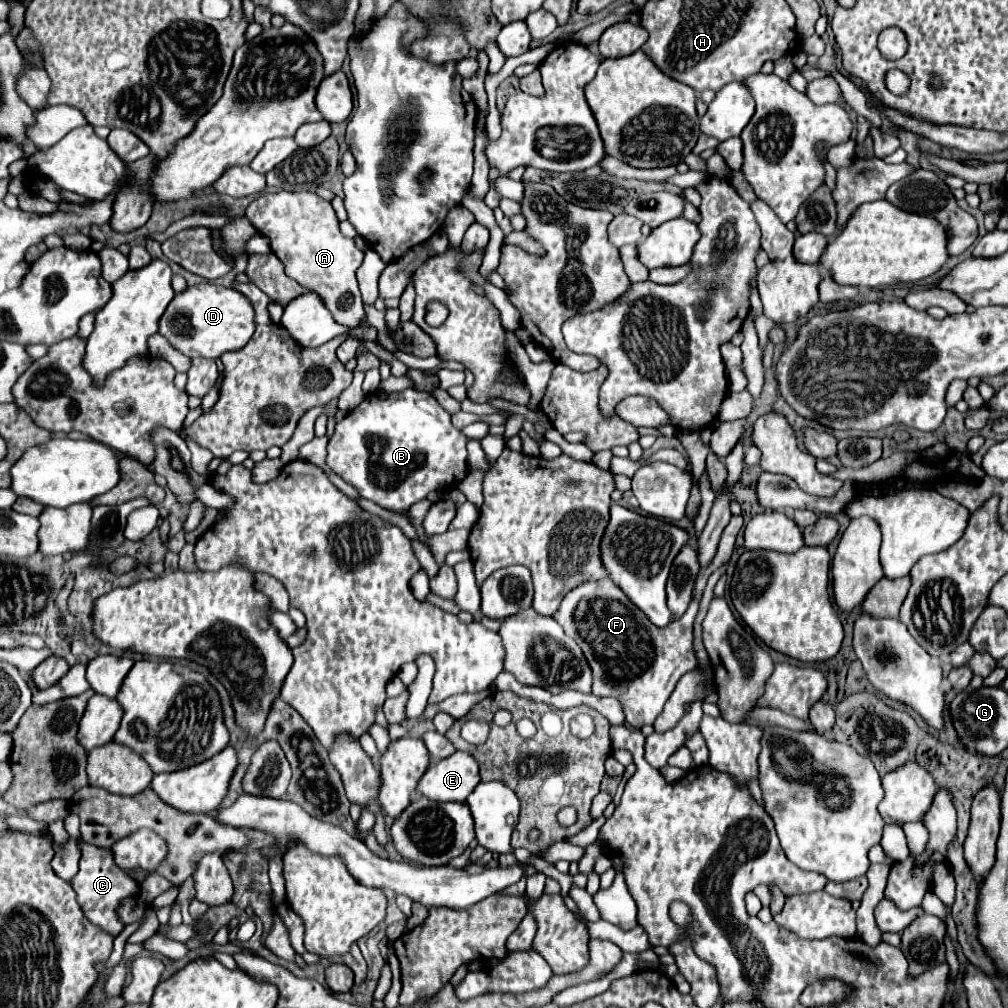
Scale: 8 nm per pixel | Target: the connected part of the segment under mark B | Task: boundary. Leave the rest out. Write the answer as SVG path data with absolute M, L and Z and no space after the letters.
M406 389L400 393L376 391L350 411L328 441L328 467L350 483L362 497L378 503L384 509L408 511L410 505L422 501L430 491L446 491L458 485L466 475L466 441L464 435L450 423L450 413L426 391Z

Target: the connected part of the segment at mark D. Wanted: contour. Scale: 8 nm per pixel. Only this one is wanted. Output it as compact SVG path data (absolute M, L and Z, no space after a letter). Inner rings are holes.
M200 283L194 287L188 287L184 293L176 293L168 309L164 311L160 319L160 335L168 339L168 343L178 349L180 353L188 357L206 357L206 359L218 359L226 351L238 351L242 349L250 337L254 335L254 309L246 295L242 295L236 289L214 285L214 283Z

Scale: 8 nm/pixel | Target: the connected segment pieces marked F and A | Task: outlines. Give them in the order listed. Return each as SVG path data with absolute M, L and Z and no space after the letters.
M700 577L688 611L676 619L676 623L670 623L668 631L654 627L612 579L590 581L574 587L554 615L564 633L576 639L586 661L590 663L594 673L592 693L620 699L626 713L626 723L634 729L652 725L662 713L664 703L670 699L678 679L698 665L692 643L692 625L698 613L704 583L706 579Z
M308 191L266 193L256 197L254 201L248 205L246 213L254 211L254 219L250 221L260 235L270 239L270 247L284 263L286 275L298 281L304 289L318 293L336 323L358 327L366 317L356 281L356 269L360 267L364 253L354 245L352 239L346 239L340 233L332 205L316 193Z

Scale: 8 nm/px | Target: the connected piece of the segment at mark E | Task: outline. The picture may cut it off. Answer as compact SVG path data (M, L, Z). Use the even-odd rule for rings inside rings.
M456 751L428 767L418 791L432 801L466 801L478 783L478 761L466 751Z

